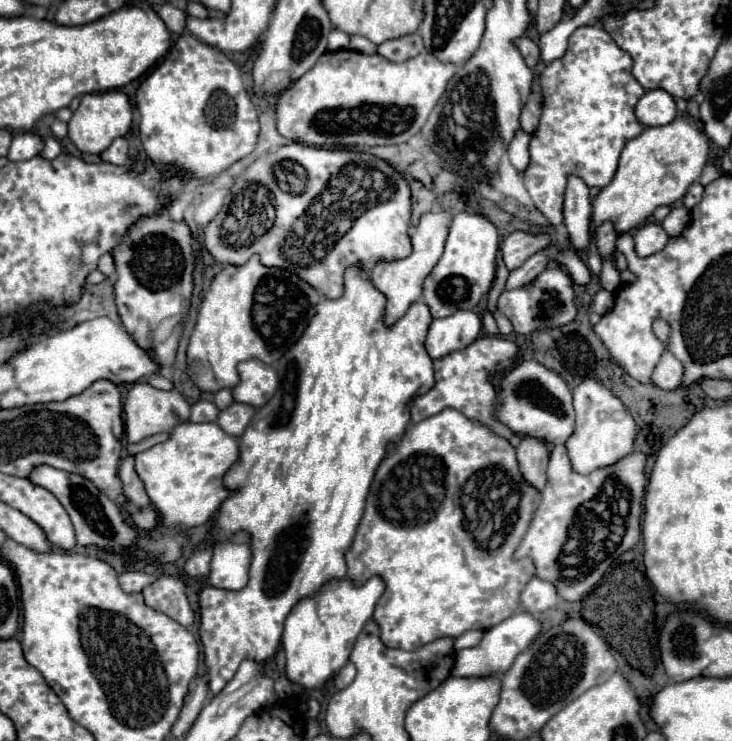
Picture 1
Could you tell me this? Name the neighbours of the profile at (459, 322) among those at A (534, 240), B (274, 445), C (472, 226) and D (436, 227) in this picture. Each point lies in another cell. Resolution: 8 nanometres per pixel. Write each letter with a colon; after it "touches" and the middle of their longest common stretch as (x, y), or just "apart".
A: apart
B: touches (425, 341)
C: touches (454, 312)
D: apart

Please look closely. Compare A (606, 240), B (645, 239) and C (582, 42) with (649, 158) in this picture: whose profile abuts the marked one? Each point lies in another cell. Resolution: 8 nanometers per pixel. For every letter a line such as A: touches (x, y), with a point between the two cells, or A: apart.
A: touches (612, 223)
B: touches (641, 224)
C: touches (619, 157)

